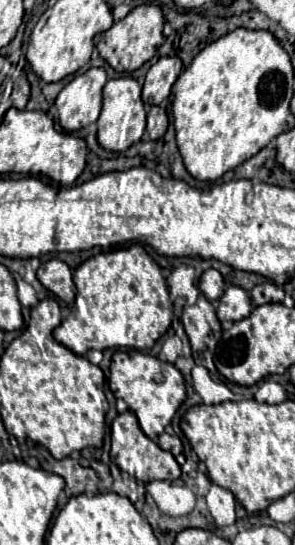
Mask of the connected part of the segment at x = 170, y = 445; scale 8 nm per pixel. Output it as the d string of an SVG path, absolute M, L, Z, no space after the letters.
M164 433L160 435L158 439L158 445L167 451L170 451L174 456L177 456L183 452L182 441L175 435Z

